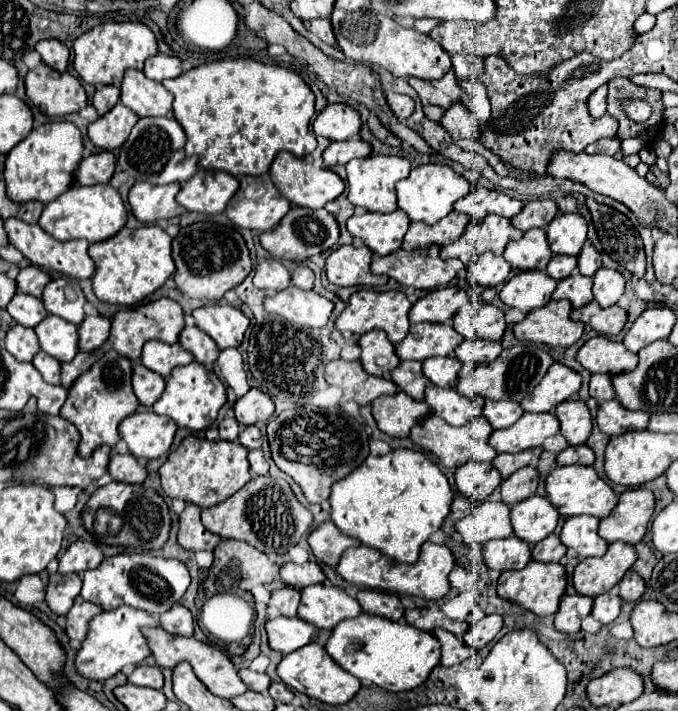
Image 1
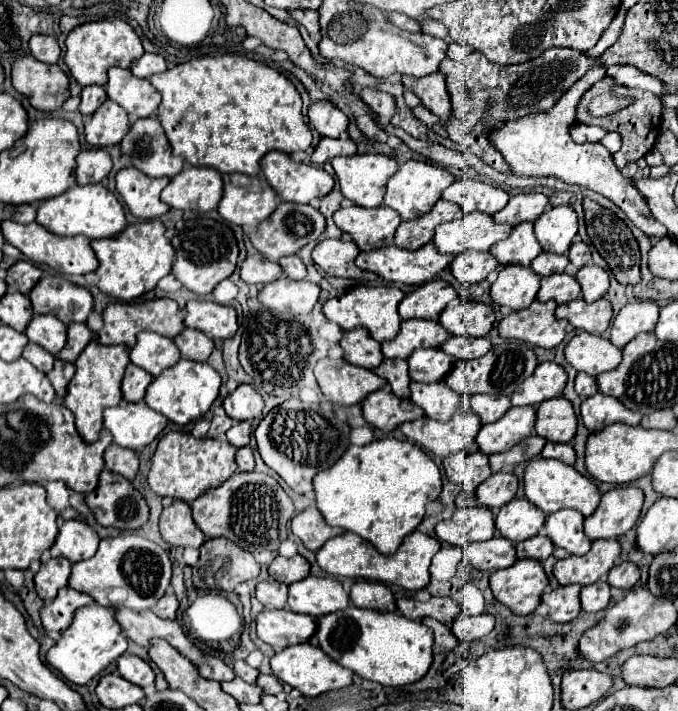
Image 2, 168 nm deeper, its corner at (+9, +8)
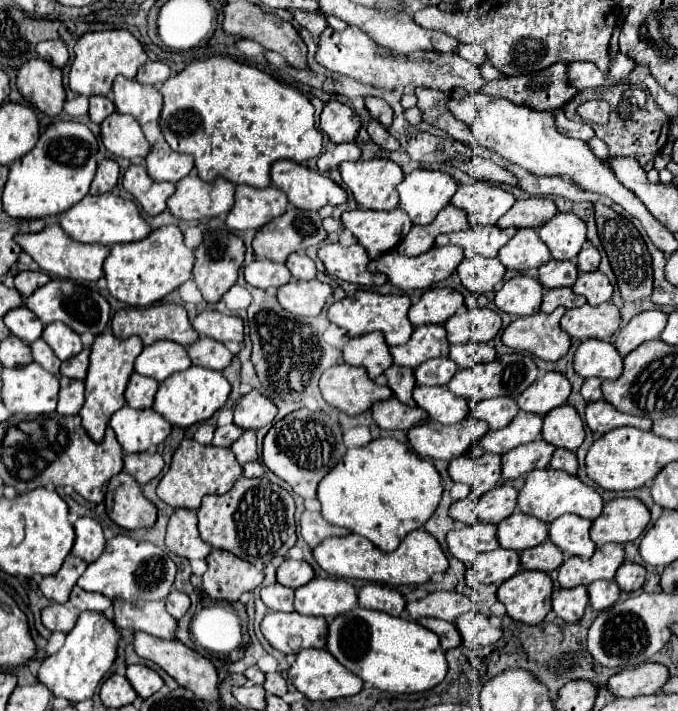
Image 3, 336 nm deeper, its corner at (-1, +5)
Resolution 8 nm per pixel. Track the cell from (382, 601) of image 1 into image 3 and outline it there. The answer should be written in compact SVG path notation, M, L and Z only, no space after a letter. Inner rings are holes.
M366 583L358 593L358 605L364 609L376 609L376 611L384 611L392 617L400 617L406 607L406 601L392 587Z

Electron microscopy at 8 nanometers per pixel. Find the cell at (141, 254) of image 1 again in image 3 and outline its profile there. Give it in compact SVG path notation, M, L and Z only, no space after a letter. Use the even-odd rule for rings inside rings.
M176 225L154 229L148 237L140 241L114 245L108 259L104 261L110 295L132 307L146 307L160 301L192 277L192 267L194 253L184 245L184 237Z

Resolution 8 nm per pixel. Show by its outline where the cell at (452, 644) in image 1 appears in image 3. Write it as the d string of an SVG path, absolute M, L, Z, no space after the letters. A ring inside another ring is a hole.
M422 619L420 623L440 637L440 643L442 643L444 651L450 651L450 649L454 649L462 643L460 633L456 631L454 623L448 623L448 621L442 621L442 619Z

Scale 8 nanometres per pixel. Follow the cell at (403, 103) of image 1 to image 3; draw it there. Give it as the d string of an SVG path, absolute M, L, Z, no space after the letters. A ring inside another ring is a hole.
M366 97L366 109L368 109L370 115L372 115L376 121L380 121L384 127L390 127L390 125L392 125L394 111L392 111L392 107L390 107L384 99Z

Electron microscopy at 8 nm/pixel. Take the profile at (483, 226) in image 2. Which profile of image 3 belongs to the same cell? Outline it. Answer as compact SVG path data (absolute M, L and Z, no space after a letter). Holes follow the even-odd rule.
M474 225L456 233L442 233L436 237L436 245L458 245L464 249L464 257L484 255L496 257L500 247L504 247L516 229L500 229L496 225Z

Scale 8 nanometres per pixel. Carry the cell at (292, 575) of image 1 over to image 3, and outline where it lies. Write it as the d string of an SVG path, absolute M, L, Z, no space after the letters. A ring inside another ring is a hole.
M284 559L282 565L278 567L278 583L298 589L306 585L314 577L314 569L306 561L294 561L294 559Z

